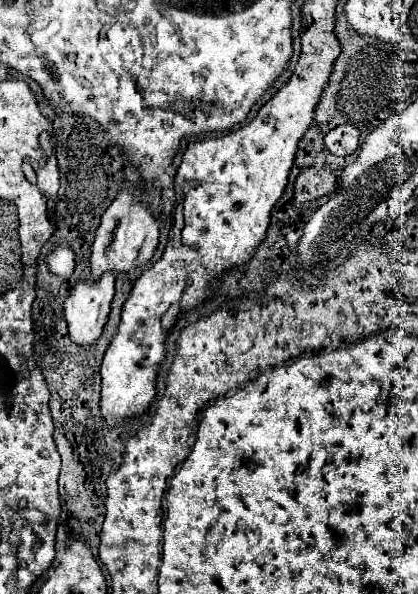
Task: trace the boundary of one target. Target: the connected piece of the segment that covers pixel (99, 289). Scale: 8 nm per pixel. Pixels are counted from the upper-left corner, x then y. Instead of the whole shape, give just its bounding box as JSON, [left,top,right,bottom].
[64,273,114,347]

